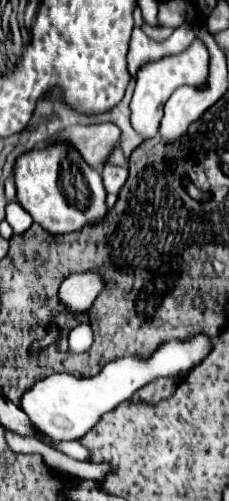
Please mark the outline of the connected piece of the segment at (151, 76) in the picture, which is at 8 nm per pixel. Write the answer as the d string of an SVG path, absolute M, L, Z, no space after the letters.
M193 42L185 52L175 54L175 56L165 56L157 62L145 64L139 74L137 74L137 84L135 84L135 94L131 98L131 126L133 130L143 138L151 140L157 136L157 128L161 122L161 108L169 100L169 96L179 88L179 86L195 86L201 88L207 82L207 72L209 72L209 52L203 42Z

